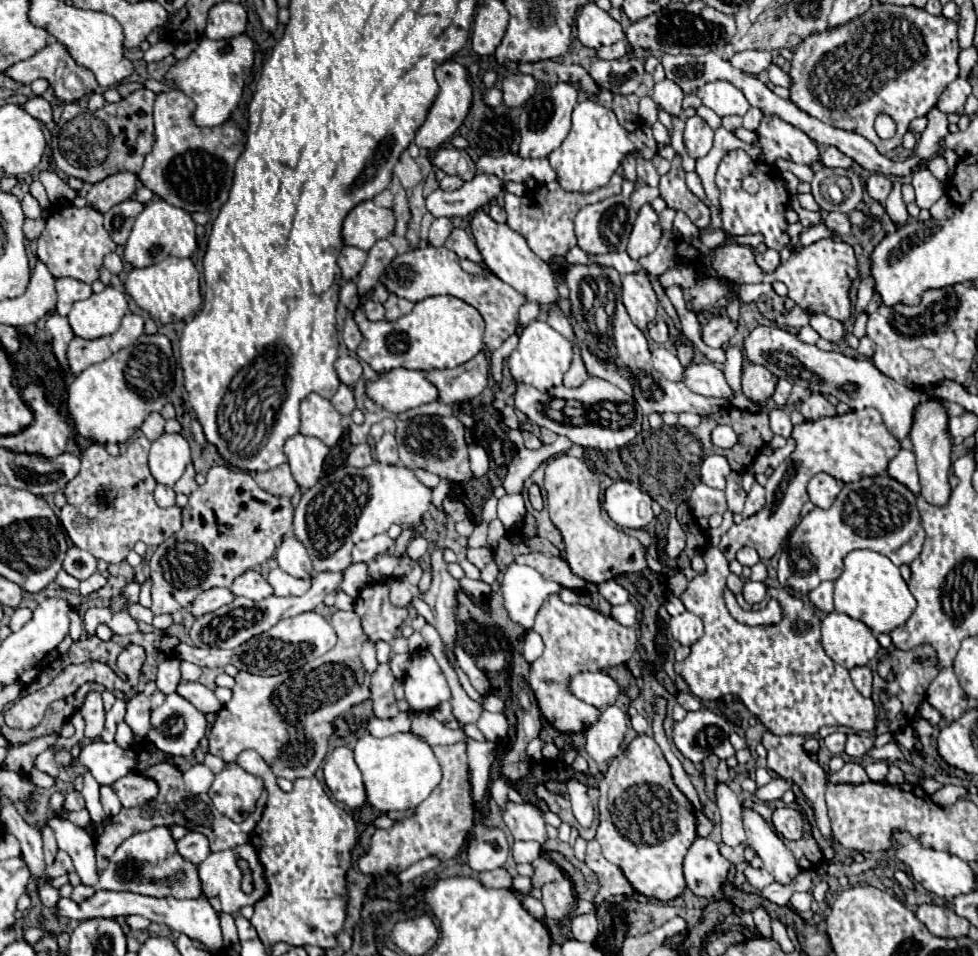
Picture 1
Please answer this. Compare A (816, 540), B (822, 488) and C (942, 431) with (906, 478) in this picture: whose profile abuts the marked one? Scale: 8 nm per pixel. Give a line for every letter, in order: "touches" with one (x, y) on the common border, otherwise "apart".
A: touches (902, 483)
B: apart
C: touches (917, 470)

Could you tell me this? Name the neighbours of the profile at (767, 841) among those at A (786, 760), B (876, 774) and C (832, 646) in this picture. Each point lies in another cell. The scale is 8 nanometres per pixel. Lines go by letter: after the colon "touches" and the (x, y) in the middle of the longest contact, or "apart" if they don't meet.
A: apart
B: apart
C: apart

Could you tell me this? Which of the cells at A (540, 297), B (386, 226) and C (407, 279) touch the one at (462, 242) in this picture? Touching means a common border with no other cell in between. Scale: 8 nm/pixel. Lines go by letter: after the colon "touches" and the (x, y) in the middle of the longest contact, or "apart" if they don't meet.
A: touches (480, 253)
B: apart
C: touches (465, 258)

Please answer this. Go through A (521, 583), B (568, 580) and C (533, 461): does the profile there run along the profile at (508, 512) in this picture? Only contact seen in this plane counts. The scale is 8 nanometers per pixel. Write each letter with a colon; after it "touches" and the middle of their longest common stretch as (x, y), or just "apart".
A: apart
B: apart
C: touches (513, 493)

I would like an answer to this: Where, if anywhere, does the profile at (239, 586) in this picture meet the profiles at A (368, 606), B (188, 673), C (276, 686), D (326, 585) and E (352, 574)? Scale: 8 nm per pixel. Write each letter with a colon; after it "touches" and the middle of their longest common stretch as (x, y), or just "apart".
A: apart
B: apart
C: apart
D: touches (254, 600)
E: apart

